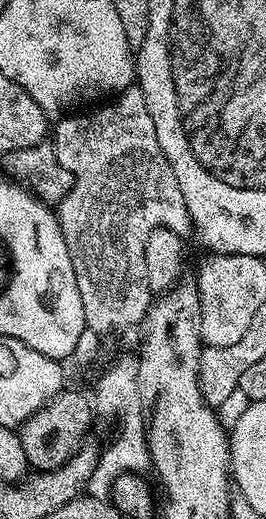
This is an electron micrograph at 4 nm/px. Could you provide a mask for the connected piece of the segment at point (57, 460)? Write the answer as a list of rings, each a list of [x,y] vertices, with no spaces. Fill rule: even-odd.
[[[61,389],[38,413],[31,415],[28,421],[18,427],[22,452],[26,452],[29,467],[55,468],[70,460],[70,456],[85,441],[84,433],[87,432],[92,418],[94,419],[93,403],[87,393],[84,395],[76,390]]]

